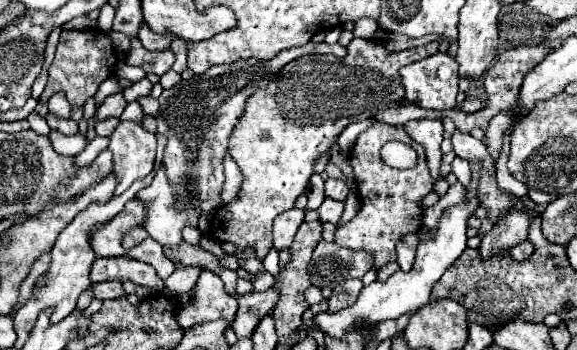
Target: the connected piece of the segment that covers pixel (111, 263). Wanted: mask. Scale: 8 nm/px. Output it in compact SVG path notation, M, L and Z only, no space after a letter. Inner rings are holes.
M110 256L110 258L98 258L98 262L94 262L90 278L94 284L98 282L108 282L108 280L130 280L134 284L142 284L142 286L150 286L162 294L170 294L172 292L166 288L164 280L156 274L156 270L140 260L134 258L122 258L122 256Z

